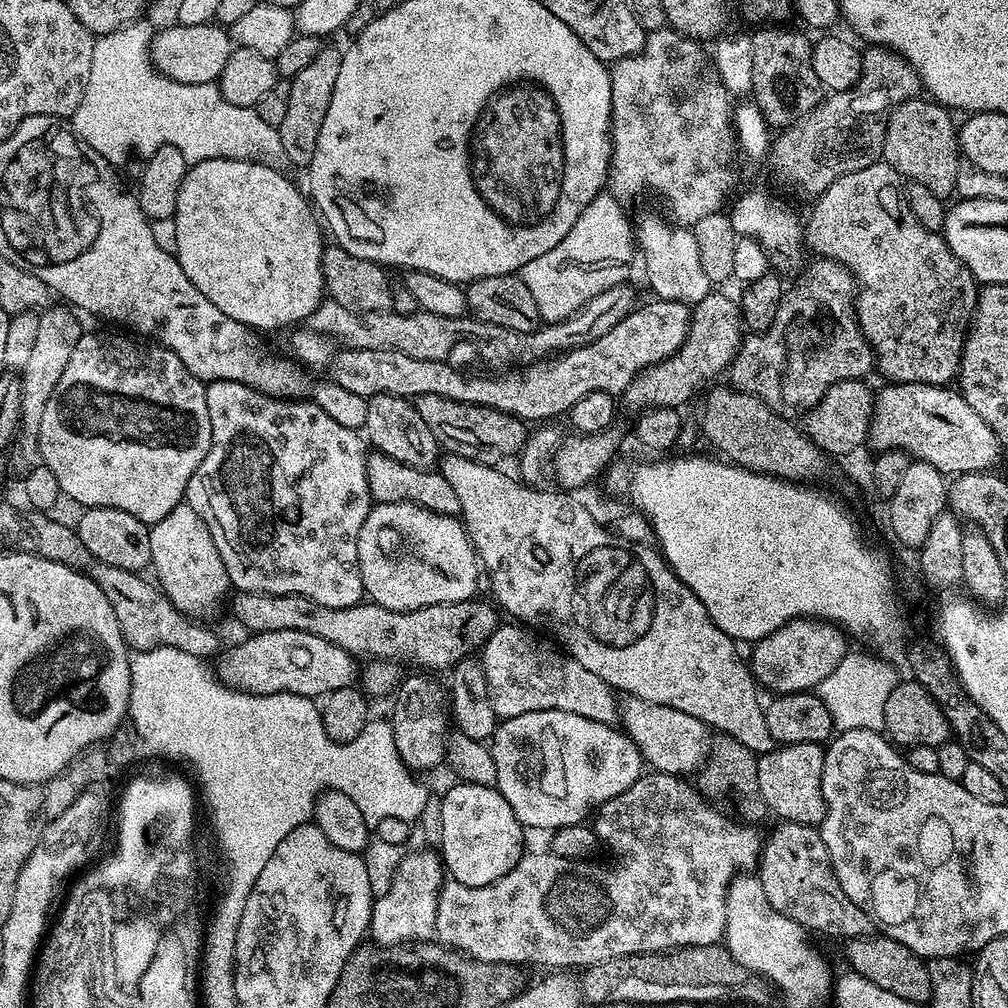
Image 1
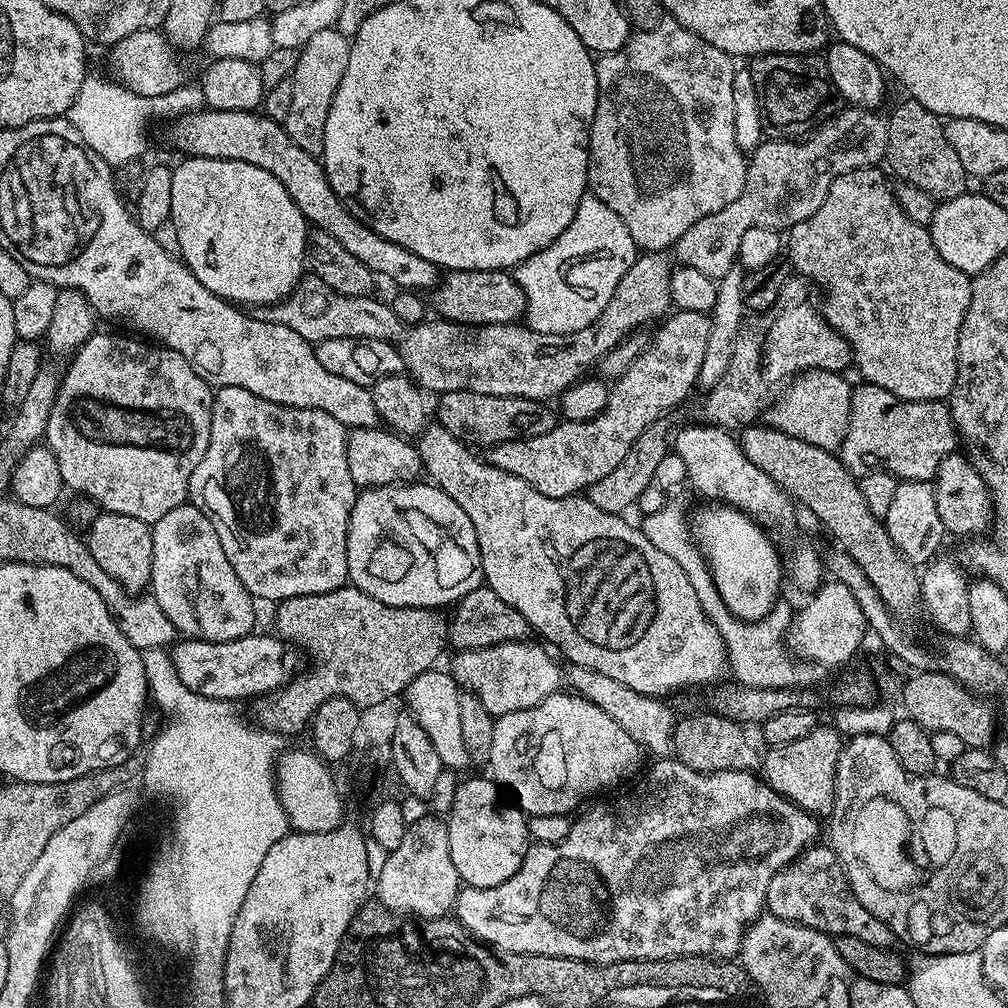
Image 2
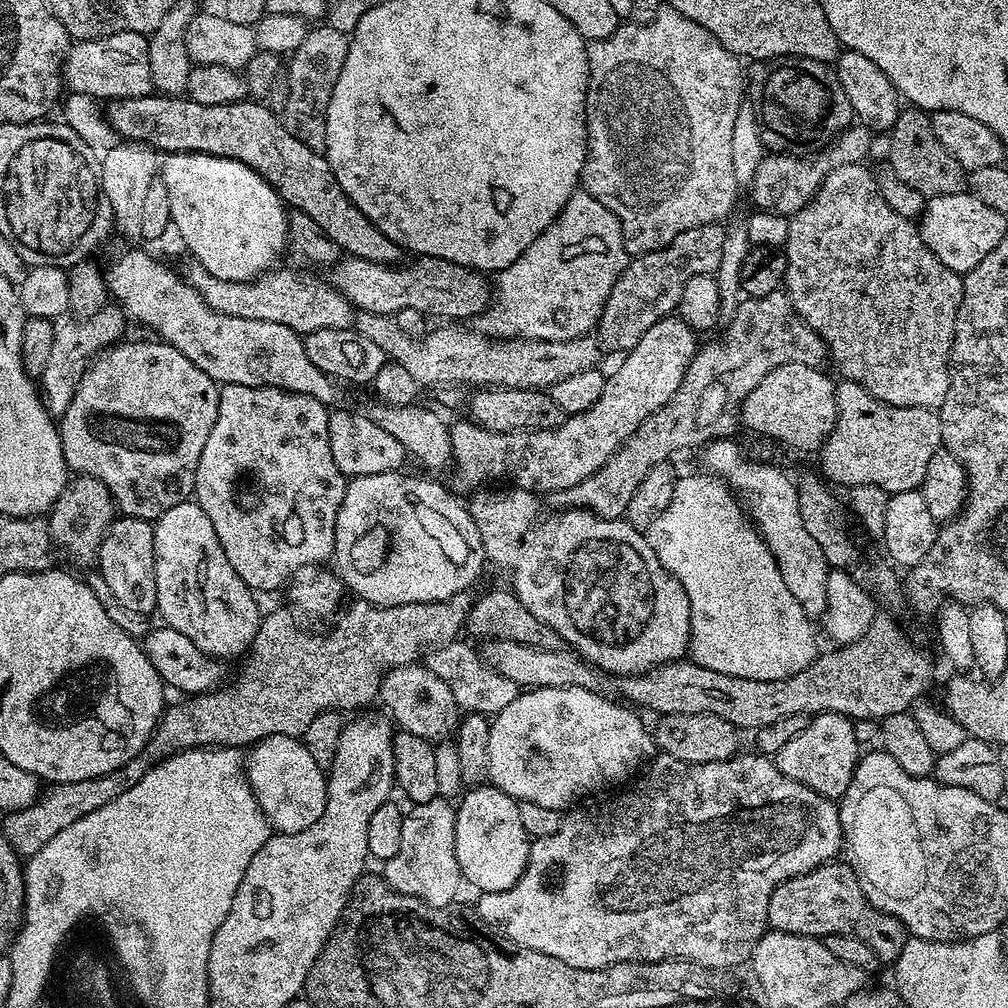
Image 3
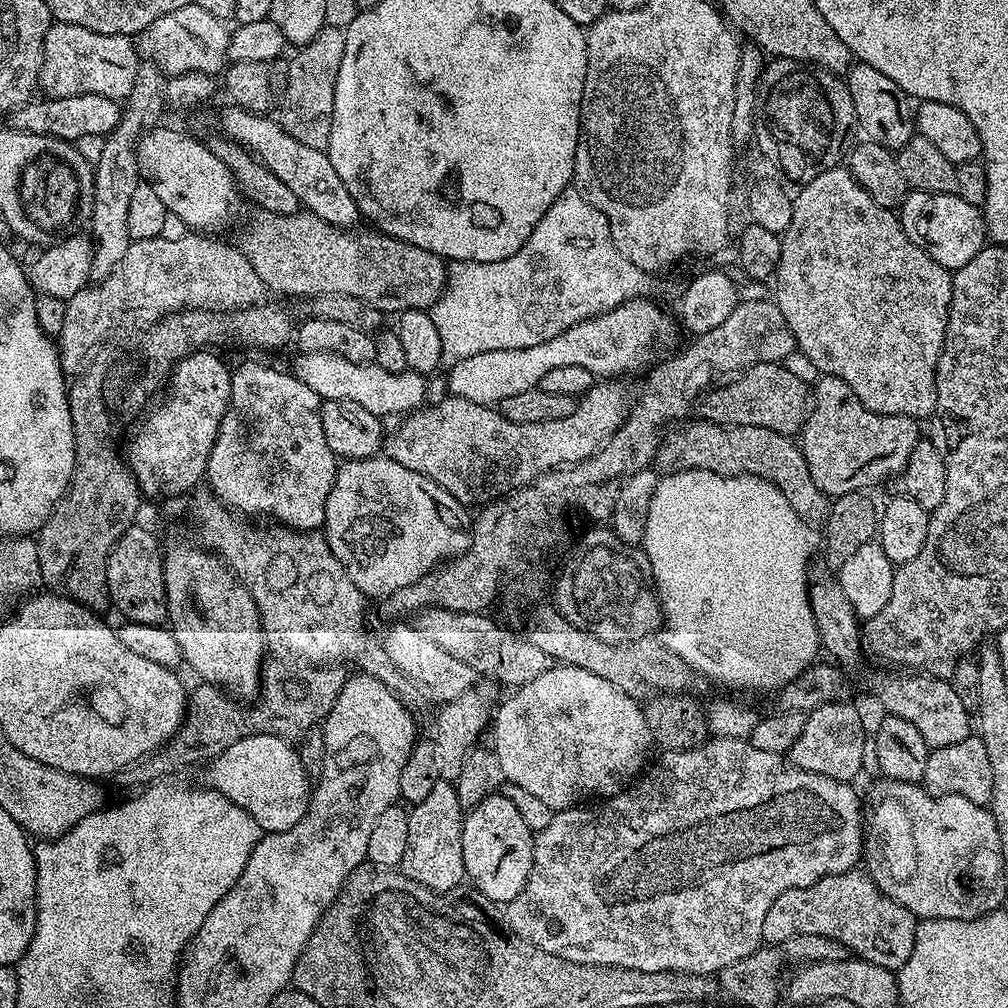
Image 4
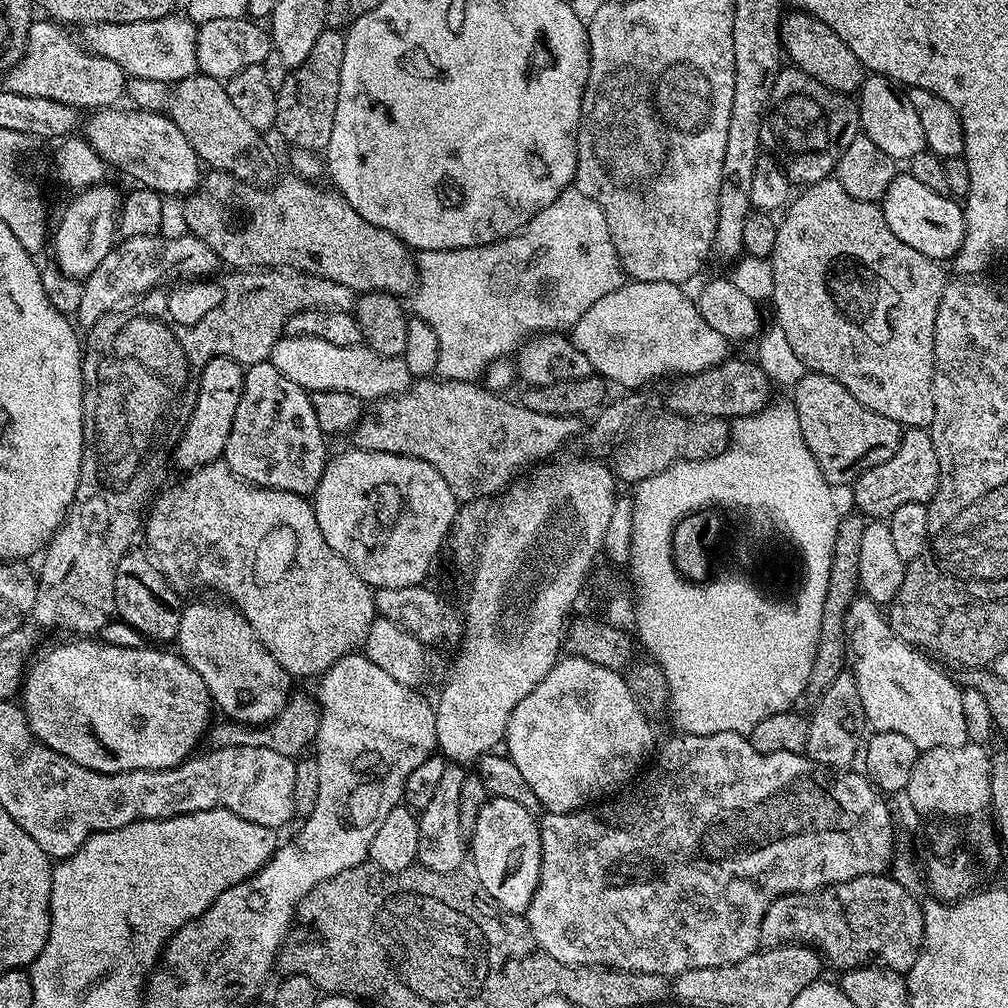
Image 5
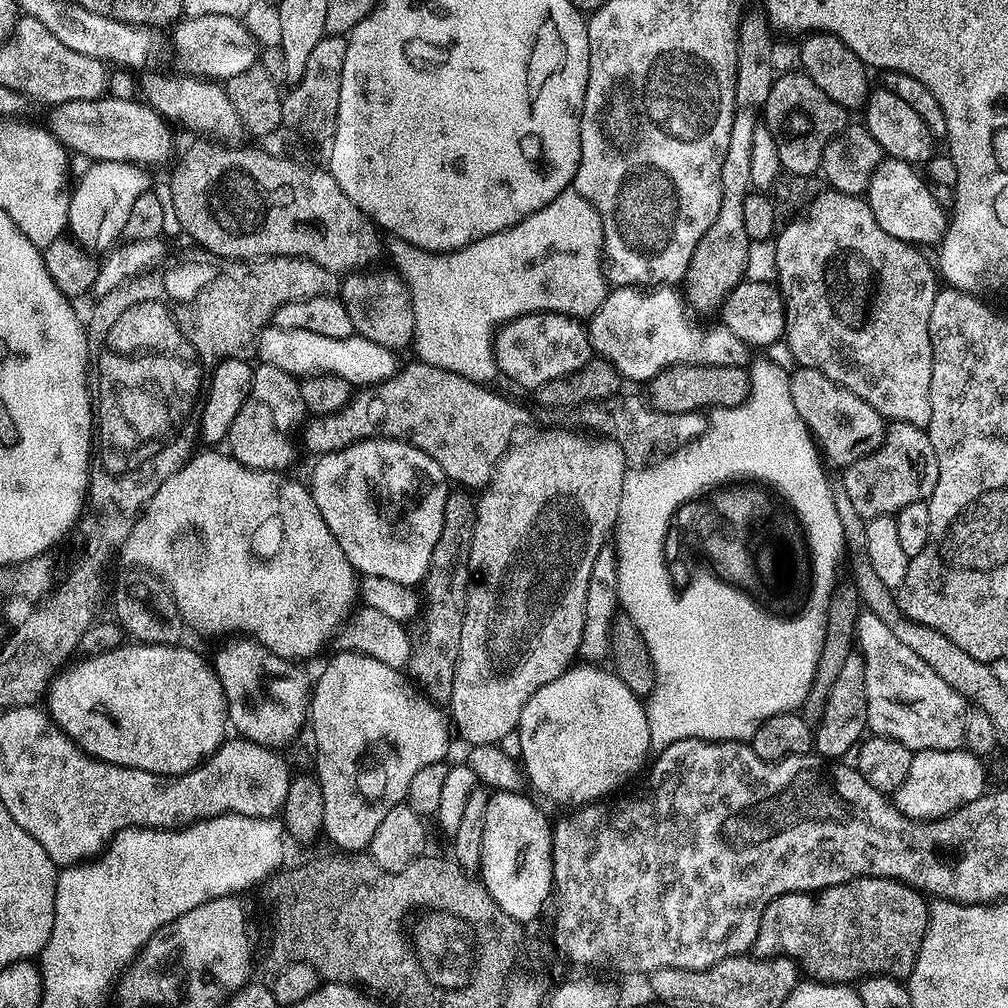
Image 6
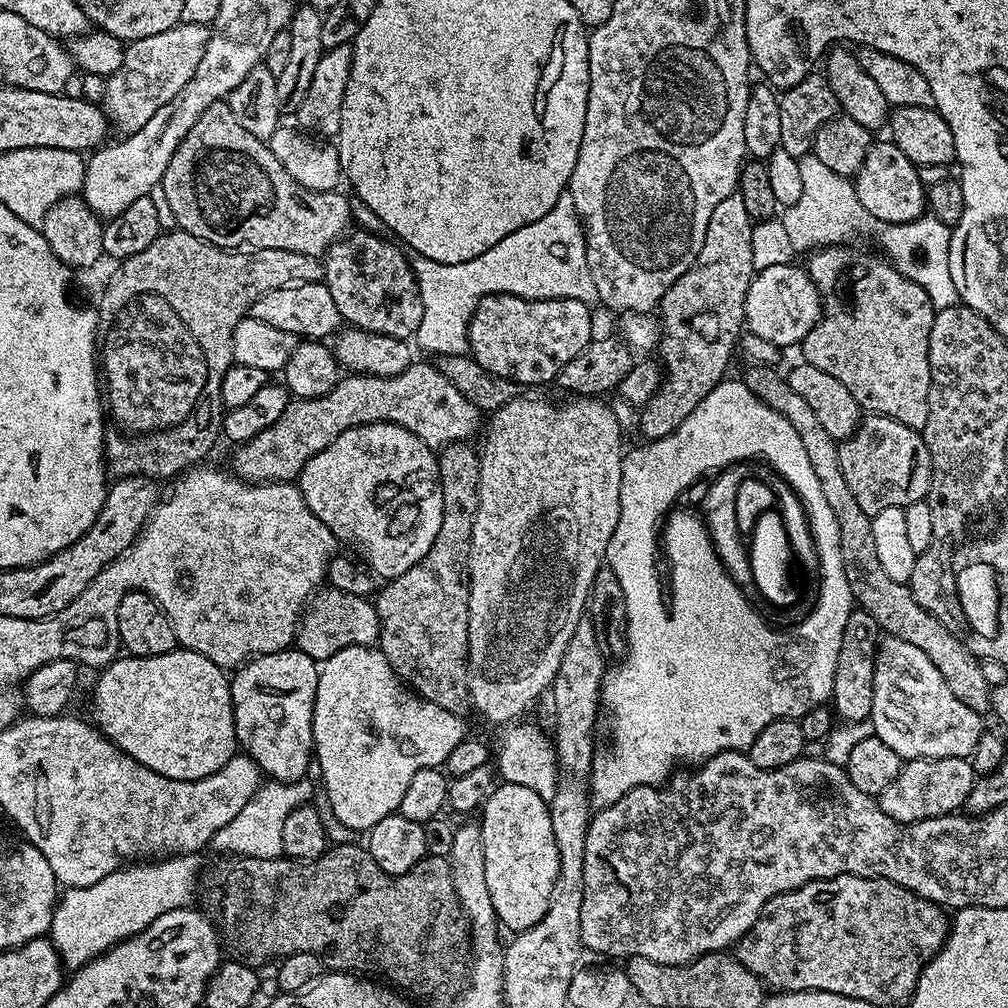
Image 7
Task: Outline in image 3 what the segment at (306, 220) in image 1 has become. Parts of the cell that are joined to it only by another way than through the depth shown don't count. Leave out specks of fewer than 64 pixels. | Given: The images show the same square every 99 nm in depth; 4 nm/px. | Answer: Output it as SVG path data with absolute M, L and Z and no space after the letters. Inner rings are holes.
M174 152L163 157L162 163L158 168L159 183L166 186L166 198L170 198L170 214L172 215L172 223L178 226L178 230L182 233L182 238L186 242L188 252L191 259L195 263L201 264L214 278L222 278L226 282L246 282L263 276L264 273L271 272L281 262L280 255L283 254L284 248L289 247L288 238L288 214L289 209L276 191L268 185L263 178L258 175L250 166L246 166L237 160L230 158L222 158L221 156L211 156L210 154L202 154L201 152Z

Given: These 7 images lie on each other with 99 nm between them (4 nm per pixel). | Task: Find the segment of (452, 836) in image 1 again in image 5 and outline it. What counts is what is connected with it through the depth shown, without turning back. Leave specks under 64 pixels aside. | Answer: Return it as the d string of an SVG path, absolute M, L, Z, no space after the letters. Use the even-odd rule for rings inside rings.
M497 796L489 798L482 806L482 810L478 814L478 822L474 826L474 830L470 833L470 864L471 860L473 866L476 867L476 869L474 869L474 875L476 879L480 881L481 886L488 891L490 898L494 898L496 903L499 904L505 912L515 912L517 914L527 913L534 890L540 881L540 867L542 866L542 842L540 841L540 826L537 817L533 815L533 813L527 812L523 806L518 806L518 802L510 802L510 798L498 798Z

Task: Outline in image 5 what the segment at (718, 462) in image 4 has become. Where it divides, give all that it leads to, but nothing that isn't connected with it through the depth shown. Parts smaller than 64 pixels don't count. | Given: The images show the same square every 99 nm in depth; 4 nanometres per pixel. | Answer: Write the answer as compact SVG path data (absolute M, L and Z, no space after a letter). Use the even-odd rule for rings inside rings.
M661 410L638 421L633 421L626 442L626 450L614 463L614 472L619 481L637 484L646 478L660 474L679 460L704 460L727 447L731 439L729 421L706 416L691 417L674 415L673 412Z

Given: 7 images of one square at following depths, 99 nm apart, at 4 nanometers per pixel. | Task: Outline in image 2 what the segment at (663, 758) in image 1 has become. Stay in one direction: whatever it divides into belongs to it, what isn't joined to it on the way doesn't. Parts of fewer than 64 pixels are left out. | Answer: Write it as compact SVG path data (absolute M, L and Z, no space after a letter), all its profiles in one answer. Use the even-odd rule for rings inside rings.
M577 664L567 665L566 684L569 689L574 690L575 695L594 702L598 710L606 710L606 714L610 714L610 718L614 718L614 722L618 722L618 726L622 726L641 749L648 751L649 748L653 752L651 754L653 757L664 758L672 752L672 735L676 729L678 716L664 705L663 699L638 694L638 690L622 686L622 682L609 678L606 674L598 674L598 670L590 670Z

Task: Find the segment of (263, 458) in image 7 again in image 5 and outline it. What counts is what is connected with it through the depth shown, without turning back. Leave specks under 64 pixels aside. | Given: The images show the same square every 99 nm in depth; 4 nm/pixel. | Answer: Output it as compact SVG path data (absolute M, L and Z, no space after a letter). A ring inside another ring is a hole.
M431 378L432 380L413 379L412 385L405 392L400 392L396 396L388 396L384 400L377 400L371 405L372 408L361 415L360 421L356 423L356 427L350 433L352 439L351 447L361 452L385 452L386 454L402 454L410 458L418 458L422 462L430 462L430 466L434 466L434 470L438 470L438 474L442 474L442 479L446 482L446 486L450 486L450 490L454 494L457 502L465 500L488 500L497 494L503 493L505 489L513 483L517 477L516 472L523 470L527 464L535 465L542 462L546 456L552 456L571 436L576 436L580 432L580 424L582 424L579 416L555 416L554 414L537 414L535 410L526 410L523 403L516 402L512 405L510 401L504 400L503 395L491 392L489 388L481 386L479 383L471 380L441 380L439 378Z

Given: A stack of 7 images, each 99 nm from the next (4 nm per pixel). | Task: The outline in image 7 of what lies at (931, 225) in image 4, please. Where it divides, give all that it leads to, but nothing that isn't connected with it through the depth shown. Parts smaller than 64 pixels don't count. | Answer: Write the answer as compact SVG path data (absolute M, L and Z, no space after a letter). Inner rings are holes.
M877 139L872 143L866 154L866 160L856 171L854 183L858 194L858 202L862 202L862 206L875 220L881 220L884 224L905 224L925 215L926 186L920 180L917 165L912 164L910 158L906 158L906 154L902 154L902 150L898 150L898 146L893 144L891 139Z

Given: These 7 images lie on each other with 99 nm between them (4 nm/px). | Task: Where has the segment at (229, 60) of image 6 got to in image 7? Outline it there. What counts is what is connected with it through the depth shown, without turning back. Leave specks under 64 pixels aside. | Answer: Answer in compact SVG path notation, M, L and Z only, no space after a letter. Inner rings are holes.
M179 23L162 34L150 34L150 38L138 38L124 49L122 64L116 73L107 77L102 107L108 123L120 131L121 137L134 135L165 106L186 82L194 77L198 62L206 51L209 29L203 24Z

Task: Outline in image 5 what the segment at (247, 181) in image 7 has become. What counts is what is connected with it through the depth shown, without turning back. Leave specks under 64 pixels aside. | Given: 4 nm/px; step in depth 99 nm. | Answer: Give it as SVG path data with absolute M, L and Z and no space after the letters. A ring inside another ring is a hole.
M209 171L207 175L201 179L200 184L194 191L188 193L184 200L184 210L186 212L186 226L189 233L198 237L202 242L206 242L206 246L210 246L214 250L214 254L229 269L232 270L295 270L297 272L308 272L312 276L321 276L322 278L330 278L330 282L342 282L342 286L350 286L350 290L354 290L358 294L366 292L388 292L391 296L404 298L404 295L411 293L416 286L416 257L413 249L402 243L397 236L390 234L390 230L382 230L378 226L374 226L370 222L366 222L366 218L362 218L362 214L358 214L358 210L354 210L354 206L350 206L350 202L346 202L346 198L341 196L335 190L327 192L324 188L319 188L319 183L302 180L295 174L288 174L283 178L277 179L276 183L271 186L257 186L237 180L228 172Z

